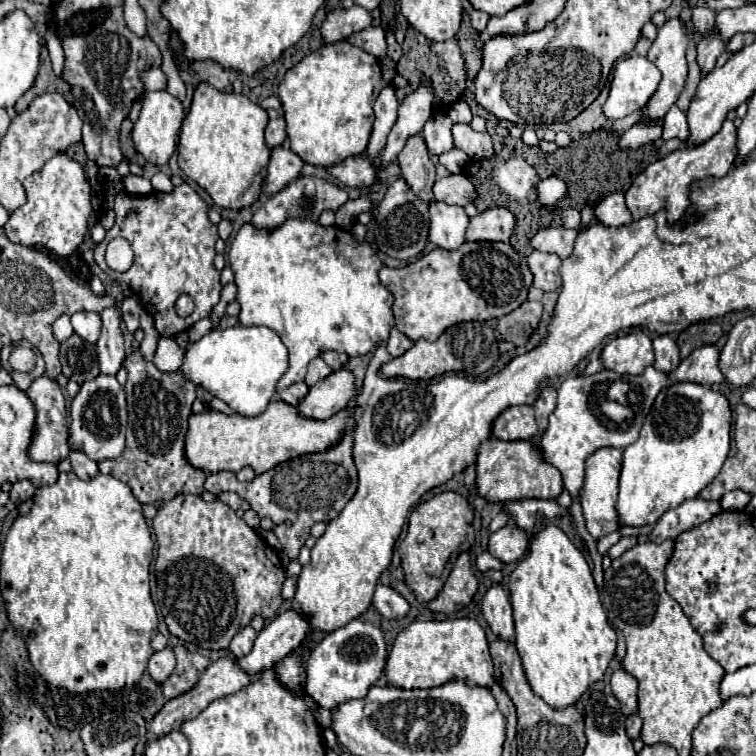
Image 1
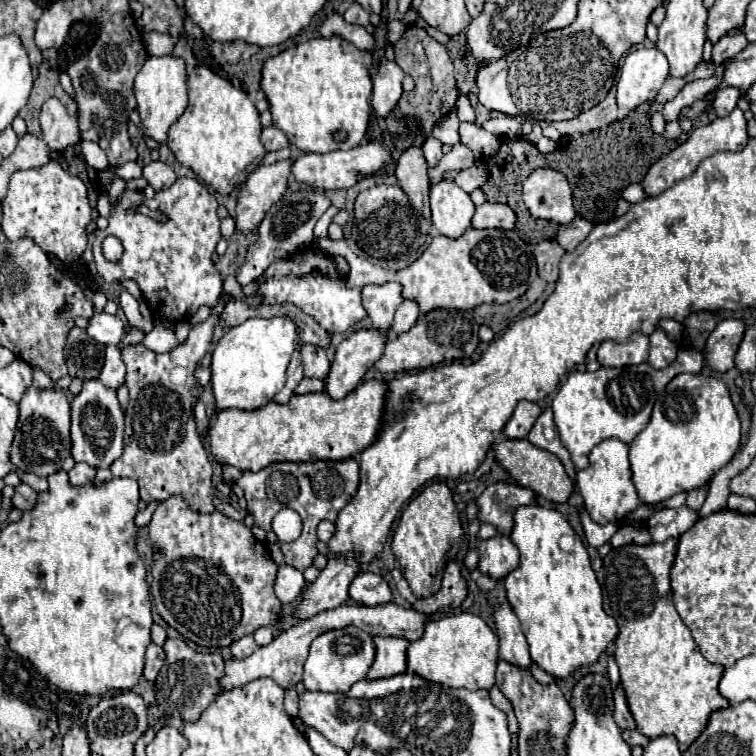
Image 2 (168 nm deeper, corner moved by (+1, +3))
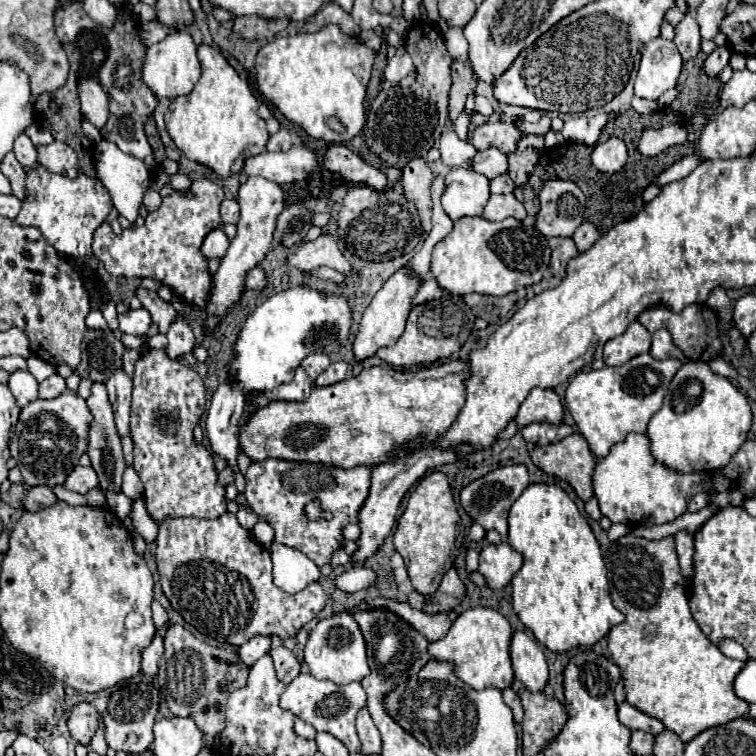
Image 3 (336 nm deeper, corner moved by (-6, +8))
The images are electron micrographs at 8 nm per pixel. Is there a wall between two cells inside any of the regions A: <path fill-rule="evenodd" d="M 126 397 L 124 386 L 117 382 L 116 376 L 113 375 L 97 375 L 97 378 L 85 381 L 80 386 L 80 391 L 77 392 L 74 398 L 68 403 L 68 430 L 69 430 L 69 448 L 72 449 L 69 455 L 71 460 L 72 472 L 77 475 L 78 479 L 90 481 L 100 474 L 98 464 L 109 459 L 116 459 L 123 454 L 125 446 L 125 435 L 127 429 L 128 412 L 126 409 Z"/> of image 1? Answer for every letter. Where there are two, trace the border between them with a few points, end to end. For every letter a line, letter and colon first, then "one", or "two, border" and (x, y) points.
A: two, border (72, 450), (84, 452), (97, 464)

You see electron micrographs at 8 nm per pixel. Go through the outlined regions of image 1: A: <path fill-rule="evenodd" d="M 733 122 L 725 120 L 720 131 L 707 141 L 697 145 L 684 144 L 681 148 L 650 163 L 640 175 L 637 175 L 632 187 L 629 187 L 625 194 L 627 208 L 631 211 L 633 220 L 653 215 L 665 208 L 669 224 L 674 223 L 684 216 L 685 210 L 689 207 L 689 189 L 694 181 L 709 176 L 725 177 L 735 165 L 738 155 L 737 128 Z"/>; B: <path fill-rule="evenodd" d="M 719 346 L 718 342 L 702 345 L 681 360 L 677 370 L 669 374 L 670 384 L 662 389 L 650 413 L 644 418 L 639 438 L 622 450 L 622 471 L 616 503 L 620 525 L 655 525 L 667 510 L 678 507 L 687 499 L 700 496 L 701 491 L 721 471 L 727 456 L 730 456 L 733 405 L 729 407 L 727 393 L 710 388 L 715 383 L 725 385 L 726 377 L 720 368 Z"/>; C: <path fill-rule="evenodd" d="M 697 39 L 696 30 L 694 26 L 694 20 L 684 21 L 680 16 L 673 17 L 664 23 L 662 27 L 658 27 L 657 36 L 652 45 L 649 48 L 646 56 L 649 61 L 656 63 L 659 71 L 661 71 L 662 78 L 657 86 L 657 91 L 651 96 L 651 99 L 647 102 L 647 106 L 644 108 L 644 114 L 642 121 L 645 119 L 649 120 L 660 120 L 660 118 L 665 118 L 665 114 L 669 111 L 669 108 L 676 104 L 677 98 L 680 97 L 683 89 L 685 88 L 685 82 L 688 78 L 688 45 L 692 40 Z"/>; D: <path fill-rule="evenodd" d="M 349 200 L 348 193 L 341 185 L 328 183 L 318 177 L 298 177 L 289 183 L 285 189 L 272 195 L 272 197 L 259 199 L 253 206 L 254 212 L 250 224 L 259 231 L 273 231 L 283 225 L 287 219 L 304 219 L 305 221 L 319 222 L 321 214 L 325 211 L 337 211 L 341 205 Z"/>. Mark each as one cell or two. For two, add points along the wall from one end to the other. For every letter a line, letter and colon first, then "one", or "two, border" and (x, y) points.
A: one
B: two, border (670, 382), (689, 380), (709, 386)
C: one
D: one

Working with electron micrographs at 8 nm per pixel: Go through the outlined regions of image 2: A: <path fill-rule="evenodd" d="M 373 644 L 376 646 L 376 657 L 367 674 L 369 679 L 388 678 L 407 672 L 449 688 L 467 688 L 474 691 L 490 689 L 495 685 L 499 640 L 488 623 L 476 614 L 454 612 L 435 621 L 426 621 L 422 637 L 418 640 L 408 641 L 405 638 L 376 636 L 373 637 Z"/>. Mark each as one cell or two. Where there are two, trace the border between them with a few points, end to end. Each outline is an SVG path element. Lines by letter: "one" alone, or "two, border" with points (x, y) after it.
A: two, border (410, 641), (406, 649), (406, 671)

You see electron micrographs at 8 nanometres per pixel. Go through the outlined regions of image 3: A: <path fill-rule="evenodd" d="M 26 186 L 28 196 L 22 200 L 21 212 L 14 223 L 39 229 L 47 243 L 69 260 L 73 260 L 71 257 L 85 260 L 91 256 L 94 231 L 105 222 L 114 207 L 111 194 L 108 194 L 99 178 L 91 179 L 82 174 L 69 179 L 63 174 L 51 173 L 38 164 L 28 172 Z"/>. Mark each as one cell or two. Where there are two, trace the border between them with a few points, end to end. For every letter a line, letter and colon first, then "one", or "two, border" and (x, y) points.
A: one

